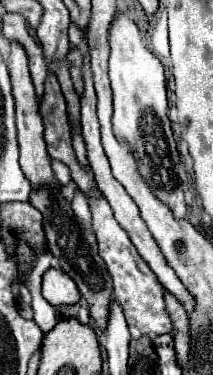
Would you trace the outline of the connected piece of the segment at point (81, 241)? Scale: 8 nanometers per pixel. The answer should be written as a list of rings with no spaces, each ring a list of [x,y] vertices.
[[[34,189],[30,195],[30,203],[42,213],[44,217],[44,233],[46,233],[46,247],[48,251],[60,261],[60,267],[66,275],[72,277],[72,281],[78,285],[82,297],[88,303],[90,317],[94,323],[104,329],[106,327],[106,313],[108,305],[112,301],[112,285],[110,285],[110,275],[106,273],[106,265],[98,255],[98,245],[96,237],[92,231],[82,229],[70,211],[68,203],[64,201],[62,193],[58,189]]]

